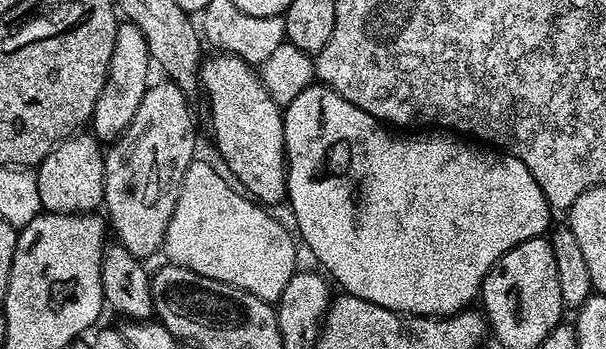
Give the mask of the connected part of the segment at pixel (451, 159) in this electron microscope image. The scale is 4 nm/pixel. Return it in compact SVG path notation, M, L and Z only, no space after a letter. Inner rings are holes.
M313 82L309 84L306 90L302 90L302 94L298 94L298 98L294 99L289 103L284 109L284 152L288 155L288 195L286 197L287 207L292 207L292 216L296 219L296 228L295 231L298 233L300 231L299 239L302 241L304 239L304 244L309 248L310 251L316 255L316 260L321 264L319 267L323 269L325 273L333 281L337 280L338 283L341 284L343 291L350 296L357 296L358 298L366 298L366 302L370 302L371 304L377 304L378 306L382 306L386 310L394 310L395 312L399 312L407 317L409 316L435 316L437 318L441 316L454 316L458 312L463 312L465 309L469 307L468 304L471 300L475 301L480 294L480 287L482 286L482 282L486 278L486 274L489 270L495 266L498 261L502 258L502 254L506 254L513 248L514 246L518 246L522 242L526 242L530 238L534 238L535 236L544 236L545 233L549 231L550 225L553 223L552 215L554 215L553 209L550 207L547 198L542 194L542 190L538 186L538 182L534 182L534 174L530 174L530 170L527 166L522 163L518 158L514 158L513 156L509 156L507 154L501 154L496 150L485 150L483 147L477 146L475 143L469 142L467 139L461 138L456 134L416 134L413 140L407 140L407 135L404 134L396 134L400 136L391 136L389 129L385 127L381 121L375 120L373 116L370 114L366 114L366 110L358 110L358 106L354 106L350 102L346 102L346 98L342 98L338 93L334 90L330 90L329 88L324 87L323 84L319 82Z

